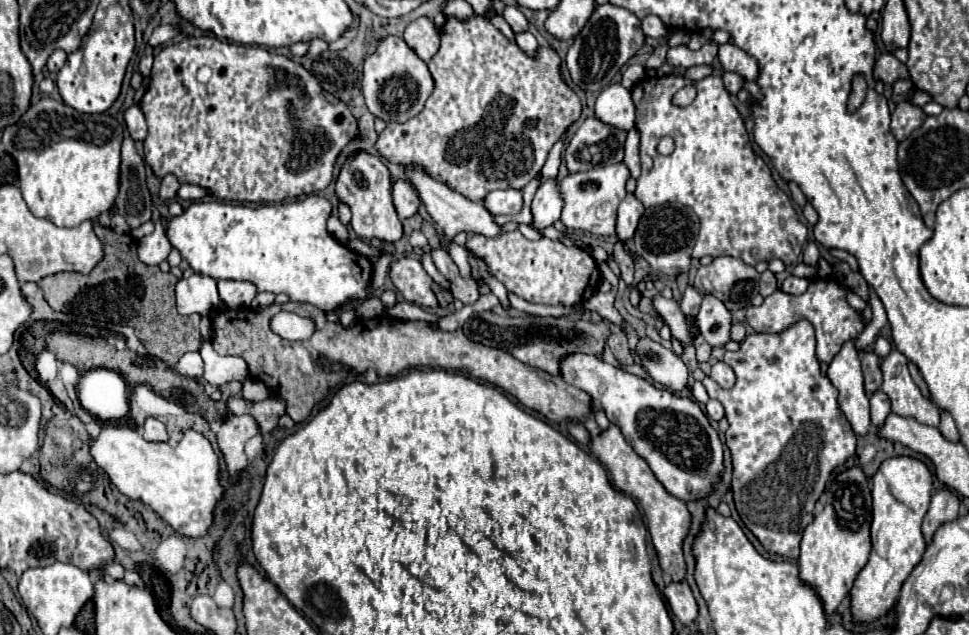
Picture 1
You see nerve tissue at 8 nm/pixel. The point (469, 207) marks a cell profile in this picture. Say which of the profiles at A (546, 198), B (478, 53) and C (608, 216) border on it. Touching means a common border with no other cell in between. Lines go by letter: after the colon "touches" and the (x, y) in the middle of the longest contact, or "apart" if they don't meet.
A: apart
B: touches (442, 182)
C: apart

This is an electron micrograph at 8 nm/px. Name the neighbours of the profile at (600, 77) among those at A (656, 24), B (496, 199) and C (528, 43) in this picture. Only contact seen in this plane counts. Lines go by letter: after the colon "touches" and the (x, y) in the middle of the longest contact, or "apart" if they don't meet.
A: touches (642, 30)
B: apart
C: apart

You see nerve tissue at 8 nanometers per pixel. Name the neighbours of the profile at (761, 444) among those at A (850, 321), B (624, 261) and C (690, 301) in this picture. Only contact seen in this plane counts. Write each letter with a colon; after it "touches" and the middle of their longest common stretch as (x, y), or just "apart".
A: touches (791, 324)
B: apart
C: apart

